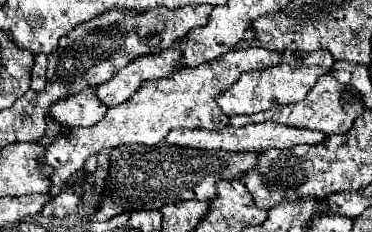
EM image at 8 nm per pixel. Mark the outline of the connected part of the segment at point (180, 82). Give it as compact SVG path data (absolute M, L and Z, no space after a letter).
M241 48L241 50L229 50L221 54L219 58L205 62L195 68L183 68L175 70L175 74L161 78L161 80L147 80L143 82L137 92L125 100L123 104L109 108L103 120L99 120L93 126L87 128L67 128L65 132L59 132L53 142L45 148L45 154L39 158L41 164L47 164L53 168L51 174L51 190L47 192L51 198L57 196L63 190L63 184L77 174L85 160L101 150L117 148L123 144L147 144L155 146L165 140L165 136L175 128L203 128L203 130L223 130L229 122L229 116L225 116L215 98L223 94L231 84L239 80L243 72L251 70L263 70L273 64L277 64L281 58L279 52L269 52L265 48Z

